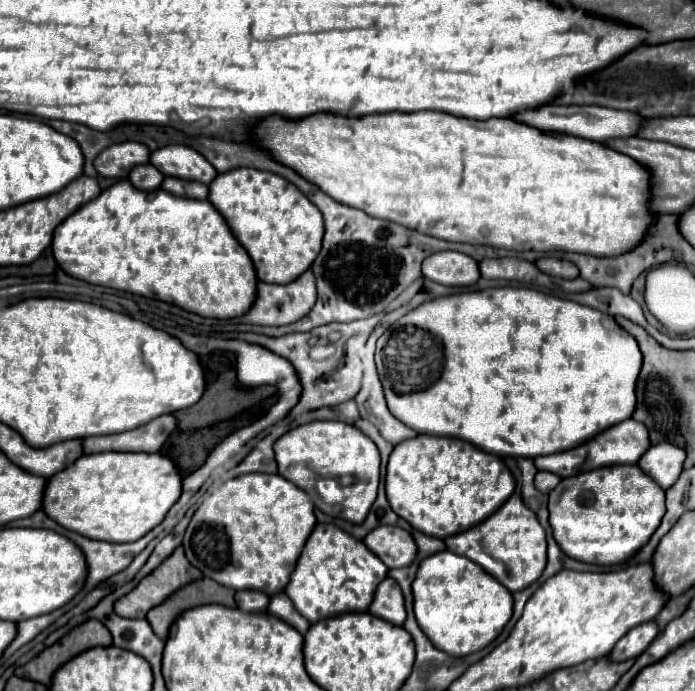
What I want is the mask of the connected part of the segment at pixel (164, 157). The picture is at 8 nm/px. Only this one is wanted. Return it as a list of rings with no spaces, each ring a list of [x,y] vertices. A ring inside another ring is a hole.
[[[166,145],[150,155],[150,163],[162,173],[178,179],[192,179],[208,185],[218,173],[216,169],[194,149],[184,145]]]

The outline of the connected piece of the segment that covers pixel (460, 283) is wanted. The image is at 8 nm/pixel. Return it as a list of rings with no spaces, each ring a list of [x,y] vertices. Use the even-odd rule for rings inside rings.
[[[458,251],[432,253],[426,261],[422,261],[422,275],[450,287],[470,287],[480,279],[478,263]]]

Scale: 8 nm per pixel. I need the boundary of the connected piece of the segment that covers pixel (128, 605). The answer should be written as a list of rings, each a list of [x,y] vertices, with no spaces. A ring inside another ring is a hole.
[[[176,547],[176,551],[166,557],[166,561],[162,561],[130,593],[114,603],[114,611],[120,617],[144,619],[154,605],[160,605],[166,597],[170,597],[170,593],[196,579],[202,579],[202,573],[198,573],[198,569],[186,561],[184,549]]]

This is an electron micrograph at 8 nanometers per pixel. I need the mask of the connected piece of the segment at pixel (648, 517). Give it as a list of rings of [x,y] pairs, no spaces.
[[[612,465],[606,469],[594,469],[566,477],[560,481],[558,489],[550,491],[550,525],[554,529],[554,539],[562,545],[562,551],[574,559],[594,563],[594,565],[614,565],[630,559],[658,529],[666,507],[664,507],[664,489],[650,479],[638,465]]]

